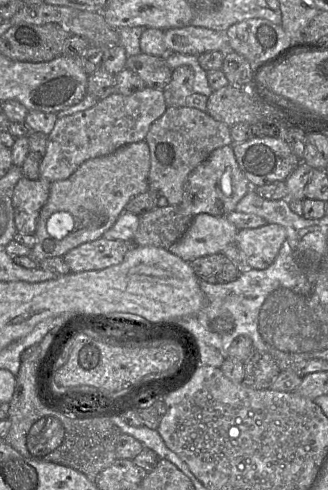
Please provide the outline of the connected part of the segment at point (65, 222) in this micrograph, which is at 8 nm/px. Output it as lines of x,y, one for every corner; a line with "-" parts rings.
143,140
127,144
107,156
89,159
82,163
69,178
51,182
49,197
41,208
37,220
34,233
36,243
32,247
30,257
39,264
46,258
63,257
71,249
101,238
125,211
129,200
149,189
149,170
150,151
148,144

